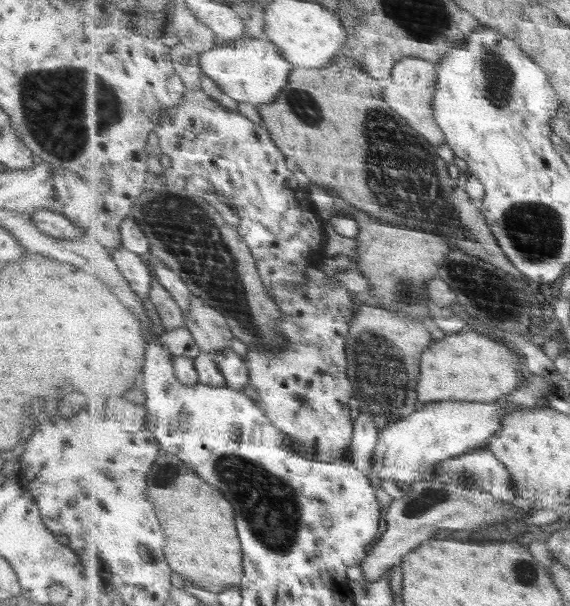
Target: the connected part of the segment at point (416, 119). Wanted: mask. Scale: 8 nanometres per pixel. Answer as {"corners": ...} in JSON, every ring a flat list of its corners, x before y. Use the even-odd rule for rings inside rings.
{"corners":[[409,57,399,61,393,71,393,83,389,85,389,89,385,89,385,97,387,97,389,105,393,105,393,109,397,109,397,113,401,113,415,129,419,129,427,140,437,147,448,144,446,134,437,121,433,103,439,84,439,72,439,67,436,67,435,63,431,61,419,57]]}

